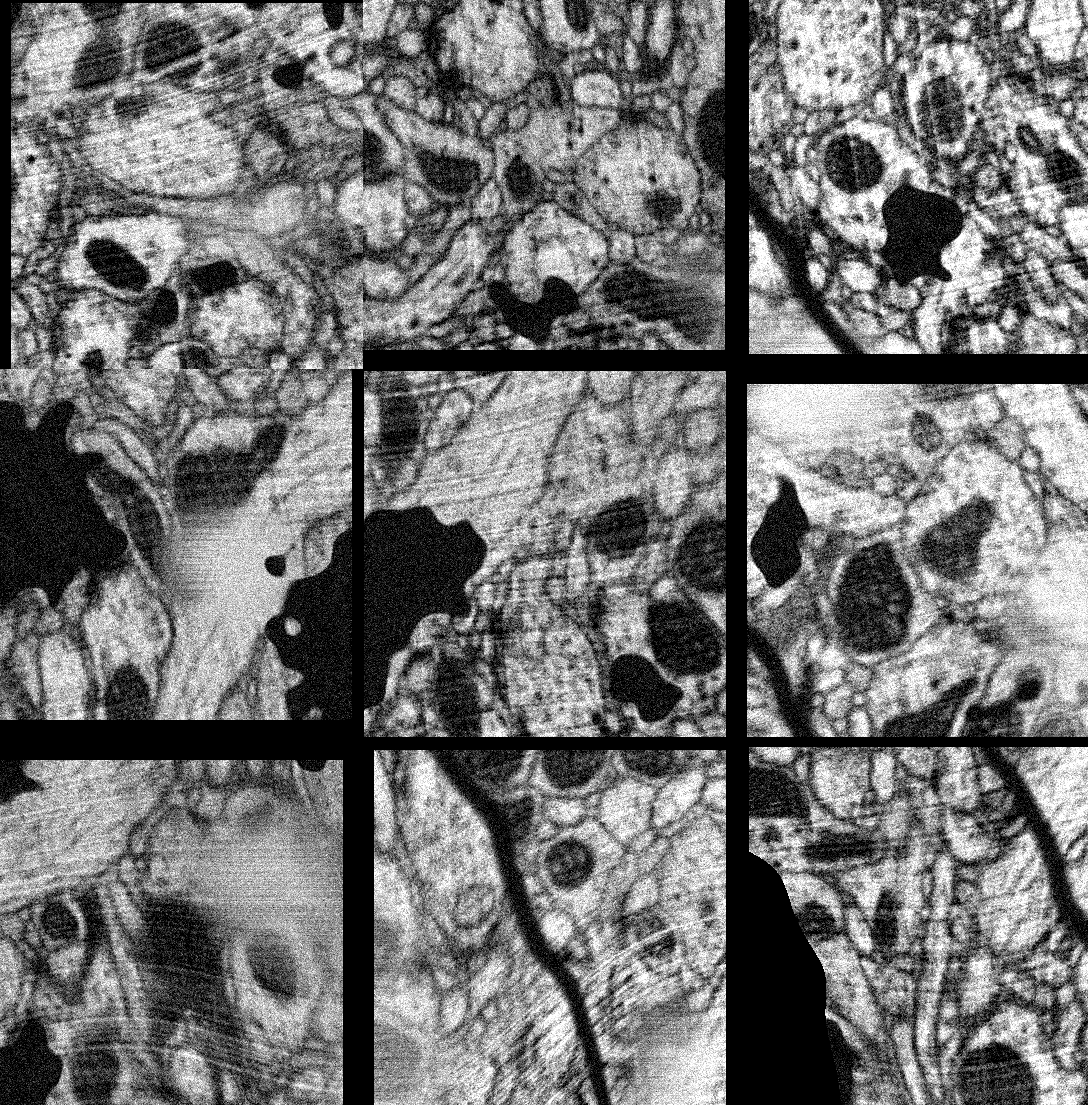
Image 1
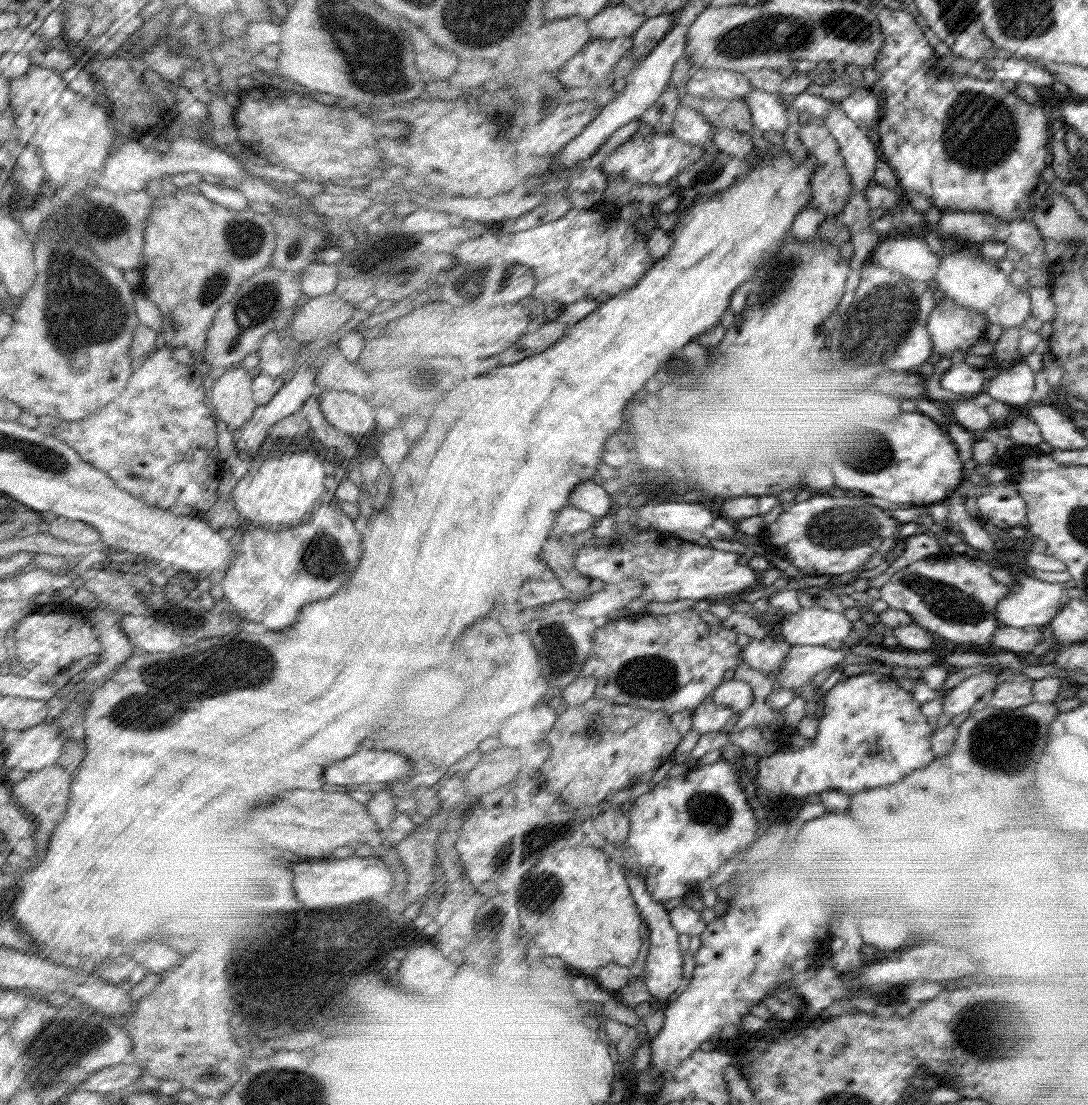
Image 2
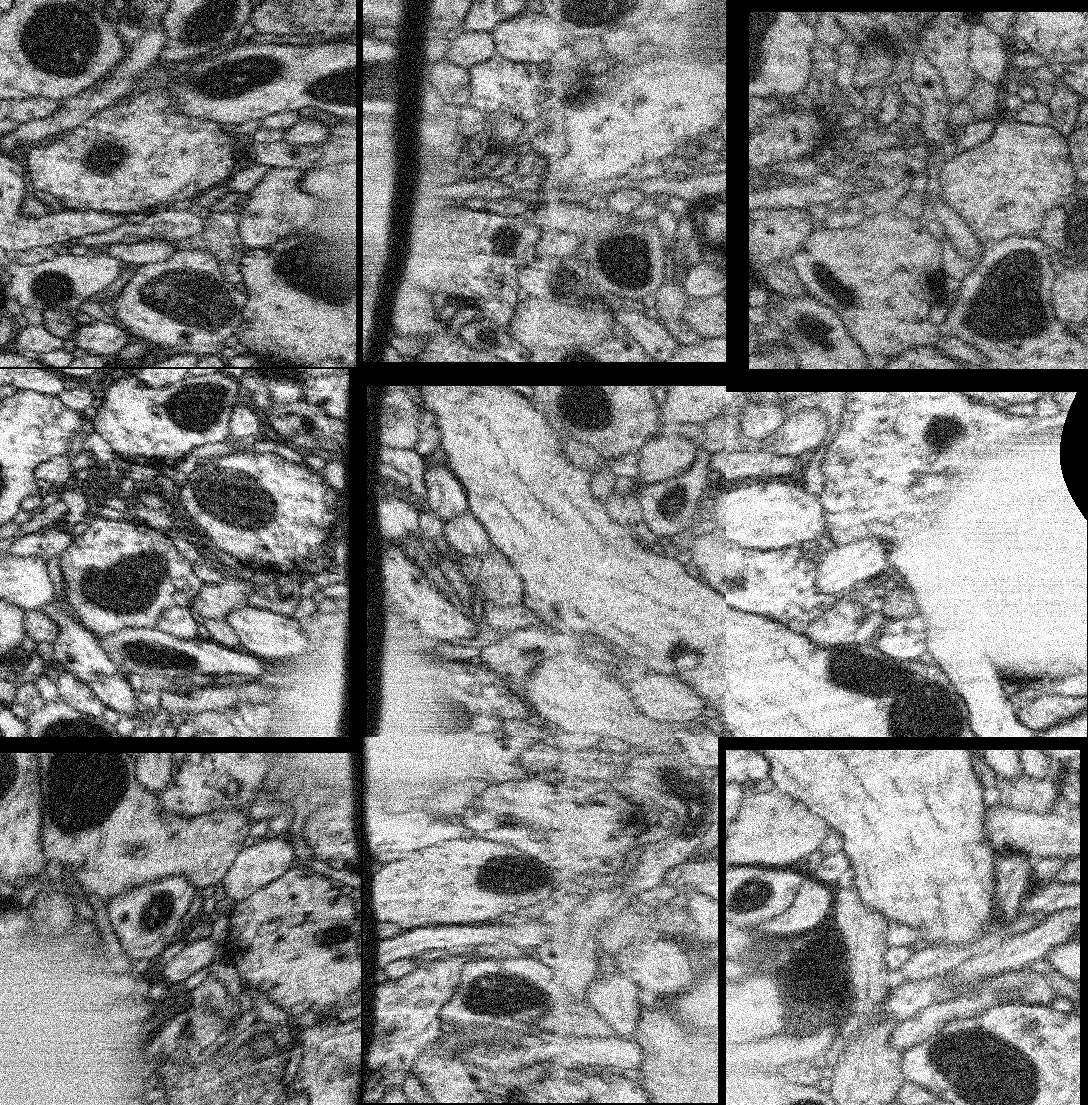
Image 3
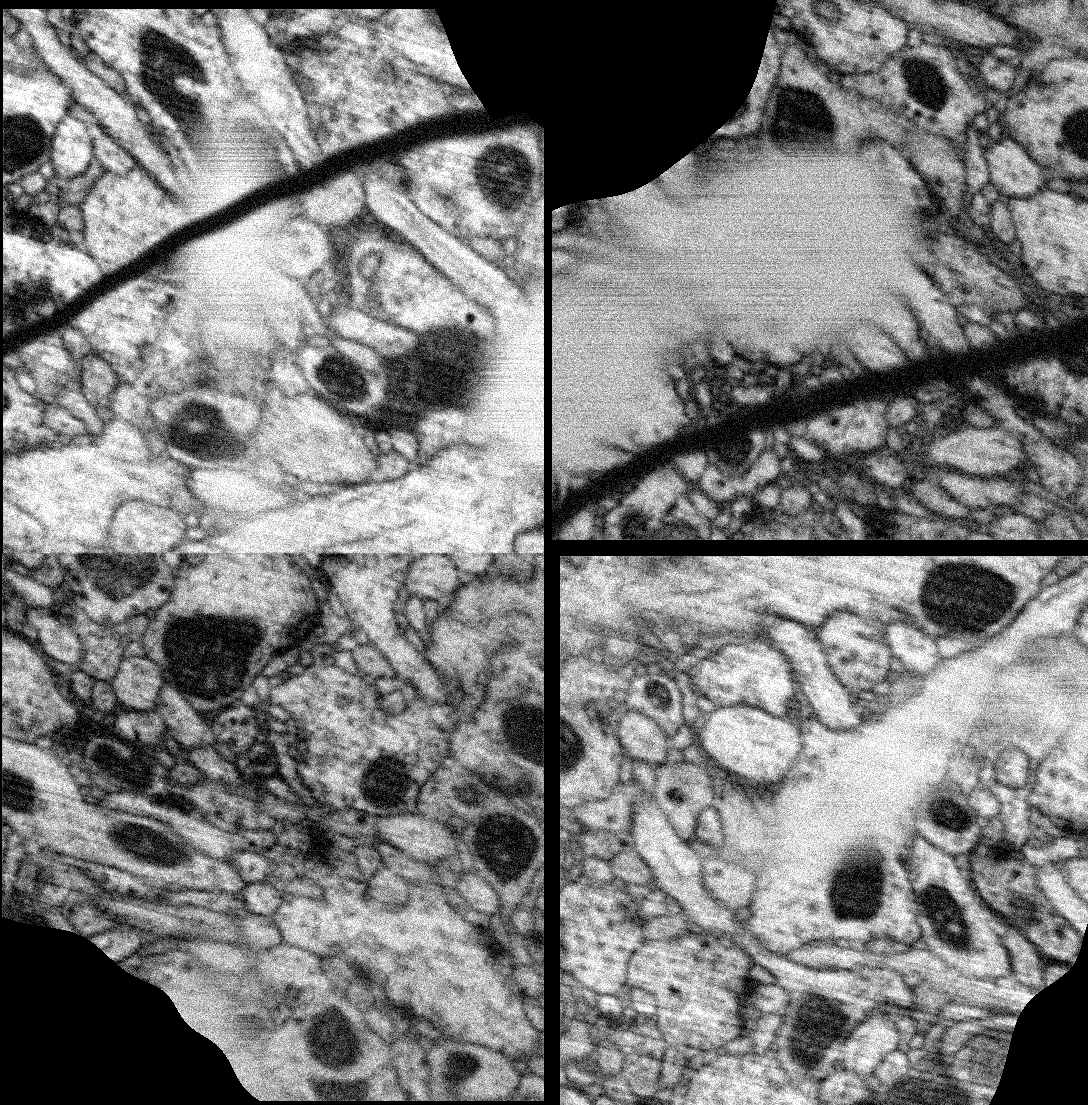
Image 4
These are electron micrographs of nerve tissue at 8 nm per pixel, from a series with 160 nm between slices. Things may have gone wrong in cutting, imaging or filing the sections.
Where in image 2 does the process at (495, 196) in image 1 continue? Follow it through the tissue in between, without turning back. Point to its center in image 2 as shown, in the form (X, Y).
(1017, 691)

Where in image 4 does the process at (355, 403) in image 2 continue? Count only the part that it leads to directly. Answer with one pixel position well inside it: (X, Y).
(645, 739)

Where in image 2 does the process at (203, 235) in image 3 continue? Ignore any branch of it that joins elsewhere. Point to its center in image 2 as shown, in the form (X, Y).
(857, 215)

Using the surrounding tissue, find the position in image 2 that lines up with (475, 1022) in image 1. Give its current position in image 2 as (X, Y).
(492, 88)

